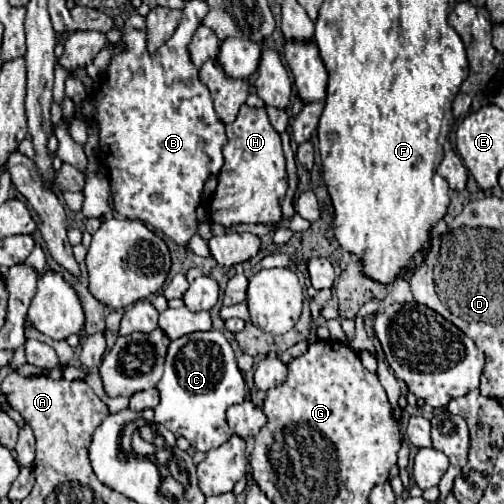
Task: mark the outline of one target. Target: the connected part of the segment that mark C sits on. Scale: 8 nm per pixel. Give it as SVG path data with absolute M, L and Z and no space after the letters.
M198 331L170 343L160 383L160 403L154 407L156 423L184 437L196 451L210 451L224 445L234 431L226 423L226 409L246 399L246 383L236 365L234 349L222 331Z

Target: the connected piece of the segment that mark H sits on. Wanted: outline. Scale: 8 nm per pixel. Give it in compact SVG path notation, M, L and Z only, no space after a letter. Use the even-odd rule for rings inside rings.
M242 105L238 119L226 125L228 141L222 147L224 165L216 193L210 201L210 219L224 227L242 223L264 223L274 229L282 221L282 201L288 191L286 159L280 145L278 131L270 125L264 109L252 109Z

